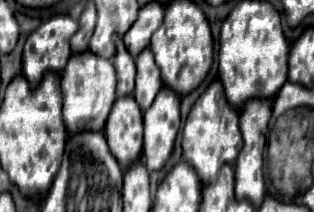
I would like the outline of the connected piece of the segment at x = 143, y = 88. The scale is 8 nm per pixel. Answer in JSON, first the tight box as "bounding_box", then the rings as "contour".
{"bounding_box":[133,48,163,110],"contour":[[[149,48],[143,50],[135,62],[137,62],[137,78],[135,78],[133,96],[135,96],[135,102],[139,104],[139,108],[147,110],[153,104],[159,90],[163,88],[163,80],[161,80],[159,68],[157,68]]]}

